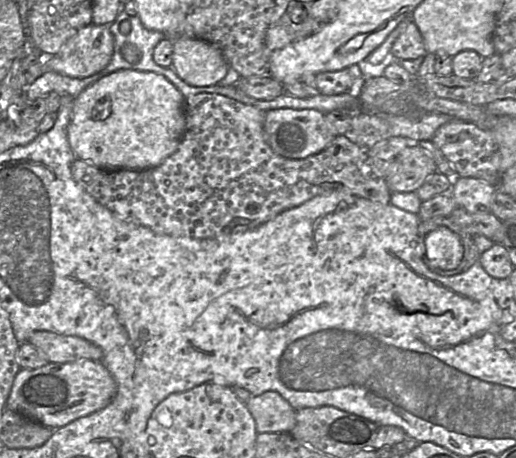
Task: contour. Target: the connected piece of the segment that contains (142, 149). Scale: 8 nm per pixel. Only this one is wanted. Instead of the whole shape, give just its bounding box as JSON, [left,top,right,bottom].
[67,69,185,171]

